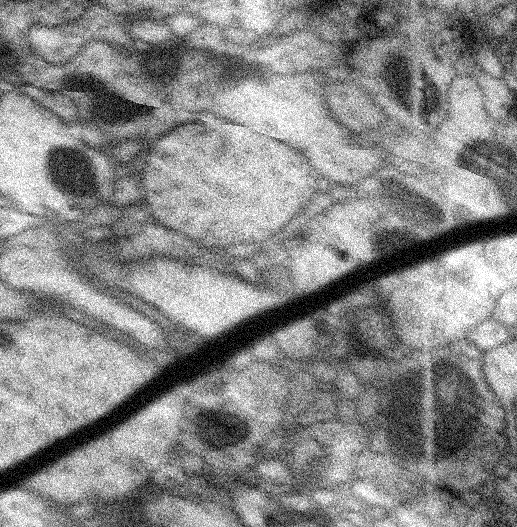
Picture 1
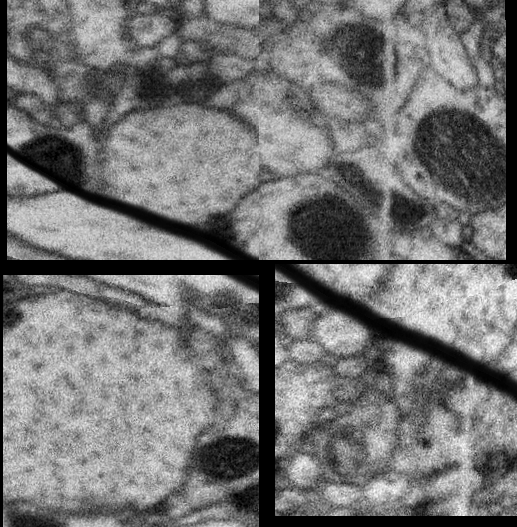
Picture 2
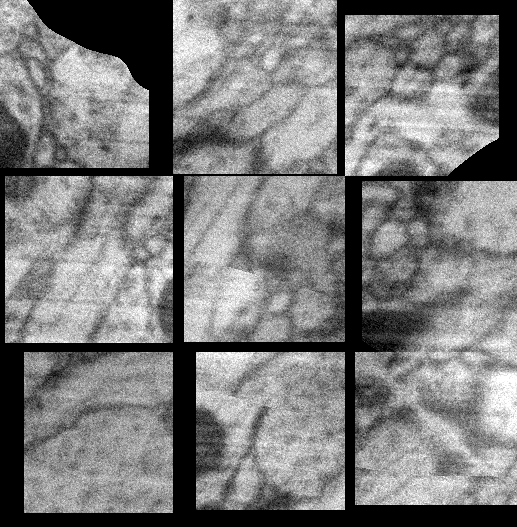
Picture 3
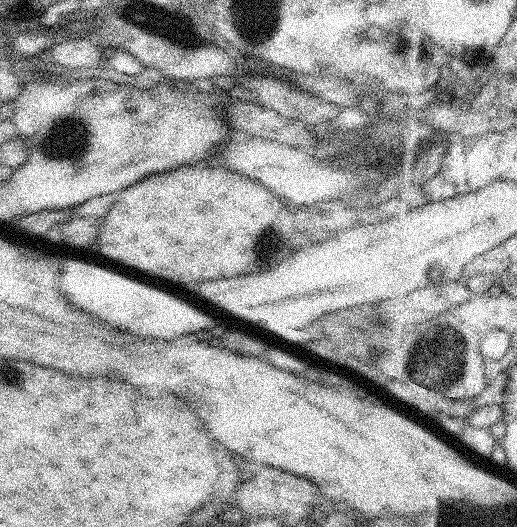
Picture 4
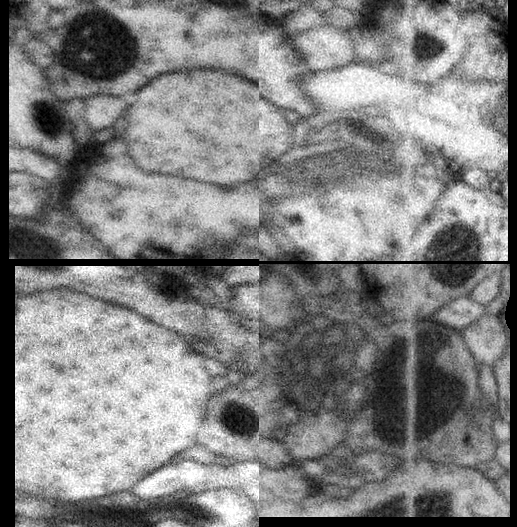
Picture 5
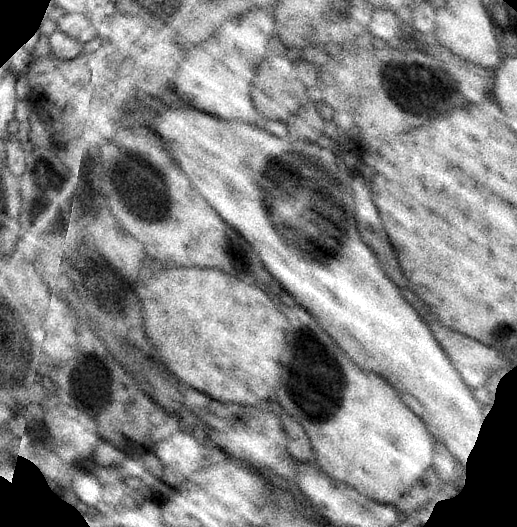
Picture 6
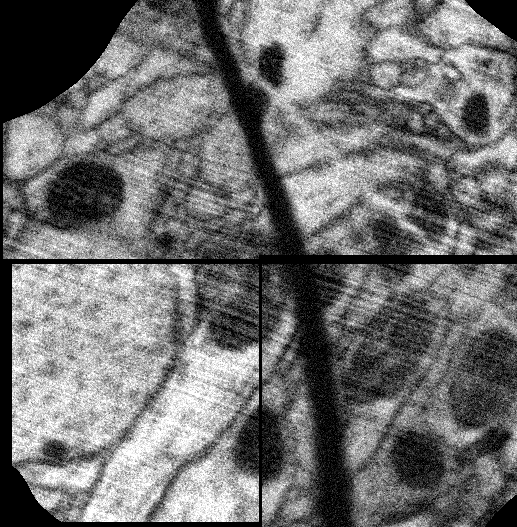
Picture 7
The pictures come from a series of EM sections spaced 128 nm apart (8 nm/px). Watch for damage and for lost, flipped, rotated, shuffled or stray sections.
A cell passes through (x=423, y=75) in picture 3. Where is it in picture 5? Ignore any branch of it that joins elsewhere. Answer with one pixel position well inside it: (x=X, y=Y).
(x=270, y=453)

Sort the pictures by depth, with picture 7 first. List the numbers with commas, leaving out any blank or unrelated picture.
7, 6, 2, 1, 5, 3, 4

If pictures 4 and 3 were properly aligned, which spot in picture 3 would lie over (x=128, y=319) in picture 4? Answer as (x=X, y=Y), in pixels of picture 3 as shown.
(x=516, y=248)

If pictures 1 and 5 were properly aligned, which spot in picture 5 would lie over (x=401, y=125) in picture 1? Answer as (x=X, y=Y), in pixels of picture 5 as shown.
(x=392, y=72)

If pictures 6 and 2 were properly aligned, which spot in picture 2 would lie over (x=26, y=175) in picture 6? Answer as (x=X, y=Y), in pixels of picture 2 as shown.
(x=427, y=196)

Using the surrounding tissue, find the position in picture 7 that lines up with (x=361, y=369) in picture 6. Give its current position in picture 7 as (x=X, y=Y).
(x=205, y=459)

